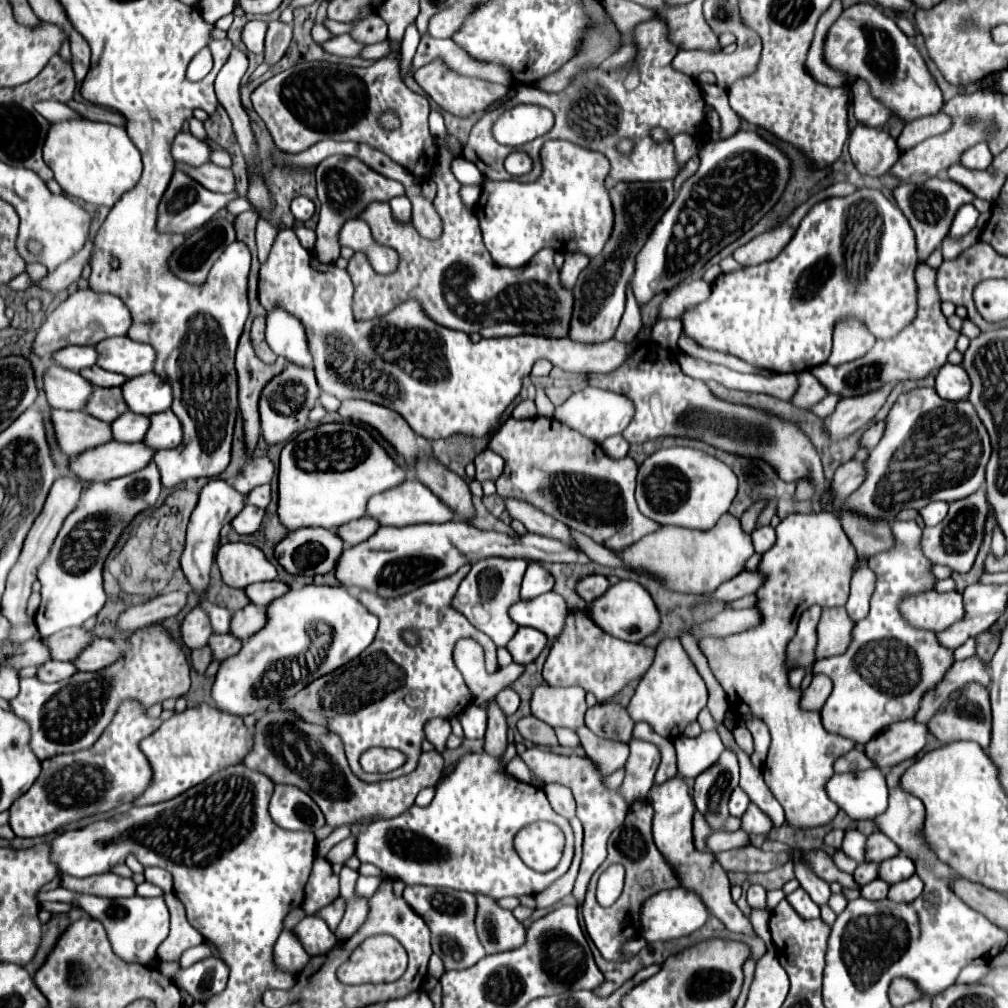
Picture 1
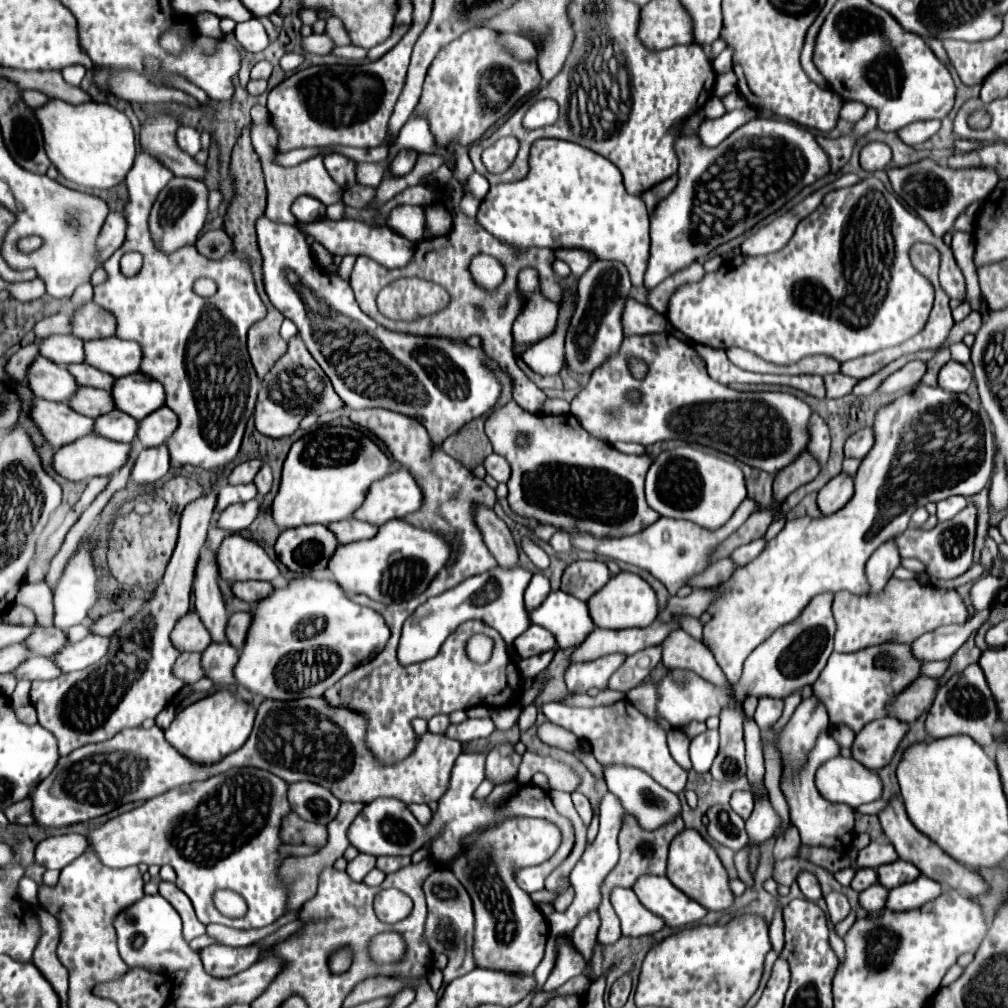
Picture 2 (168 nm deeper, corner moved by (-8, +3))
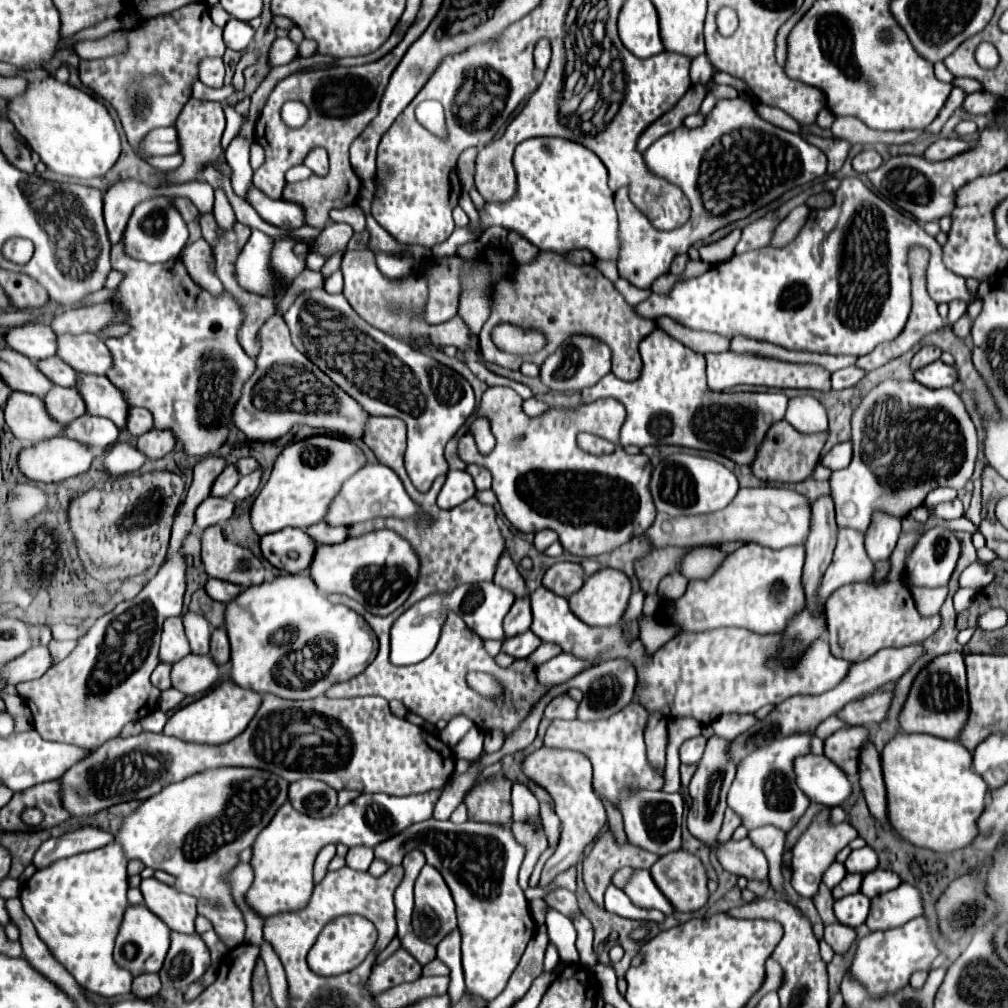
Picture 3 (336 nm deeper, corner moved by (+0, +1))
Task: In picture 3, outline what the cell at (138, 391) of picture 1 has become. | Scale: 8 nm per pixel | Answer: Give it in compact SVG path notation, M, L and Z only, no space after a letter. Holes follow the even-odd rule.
M80 374L80 386L76 388L80 390L80 394L84 394L88 414L110 418L120 430L126 430L130 404L124 392L116 388L106 376Z

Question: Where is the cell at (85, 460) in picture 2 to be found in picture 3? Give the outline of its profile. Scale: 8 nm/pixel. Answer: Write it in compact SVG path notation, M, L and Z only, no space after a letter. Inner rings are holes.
M60 436L60 438L50 438L48 442L40 442L36 446L30 446L26 450L22 450L20 456L18 456L18 468L24 472L24 476L28 480L58 484L58 482L62 482L66 478L88 472L94 458L96 458L96 450L92 446L86 446L82 442L74 442L70 438Z

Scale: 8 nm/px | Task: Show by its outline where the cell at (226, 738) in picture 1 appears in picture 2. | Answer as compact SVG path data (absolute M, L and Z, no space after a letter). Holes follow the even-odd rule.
M218 690L180 710L164 734L180 754L200 764L212 764L238 750L248 740L254 726L254 716L256 708L252 702L238 700L230 690Z

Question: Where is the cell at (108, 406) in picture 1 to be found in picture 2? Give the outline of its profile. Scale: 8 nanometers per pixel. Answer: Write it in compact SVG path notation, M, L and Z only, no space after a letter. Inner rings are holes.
M80 388L72 400L68 400L68 406L84 416L98 418L100 414L106 414L114 410L114 400L108 390L98 390L98 388Z

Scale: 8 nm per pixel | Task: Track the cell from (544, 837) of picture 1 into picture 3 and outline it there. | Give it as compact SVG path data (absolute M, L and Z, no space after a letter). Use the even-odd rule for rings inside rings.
M424 820L420 824L410 826L404 834L390 838L374 848L376 858L384 860L388 866L400 866L402 858L410 850L422 850L426 854L426 862L434 866L446 880L458 910L458 930L462 934L462 966L466 976L466 990L486 1002L494 1000L508 984L514 968L518 966L528 942L536 934L536 922L530 914L528 900L518 886L518 870L522 866L526 848L514 838L512 822L494 824L494 822L474 822L468 820L464 824L454 824L452 820Z

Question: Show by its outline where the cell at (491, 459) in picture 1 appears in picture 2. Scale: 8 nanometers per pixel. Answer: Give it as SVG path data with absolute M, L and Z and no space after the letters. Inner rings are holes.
M490 454L484 460L484 468L496 482L508 482L508 478L510 478L510 464L498 454Z

